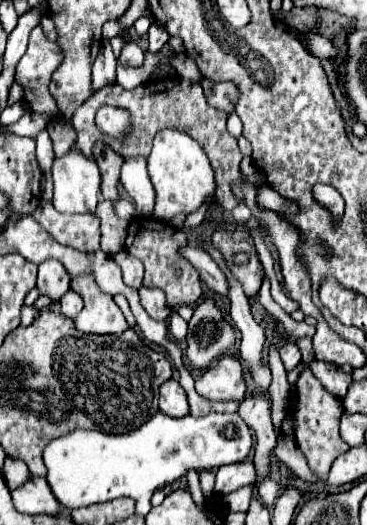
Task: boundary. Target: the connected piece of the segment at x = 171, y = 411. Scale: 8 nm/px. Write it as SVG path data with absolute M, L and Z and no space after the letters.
M167 380L161 386L161 398L159 398L159 408L163 414L171 416L171 418L183 418L185 414L189 414L189 404L187 404L187 394L181 388L181 384L177 380Z

